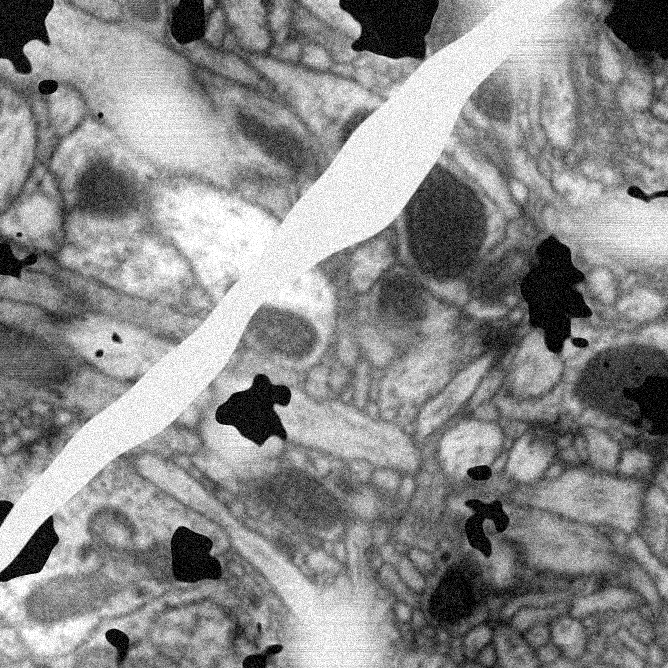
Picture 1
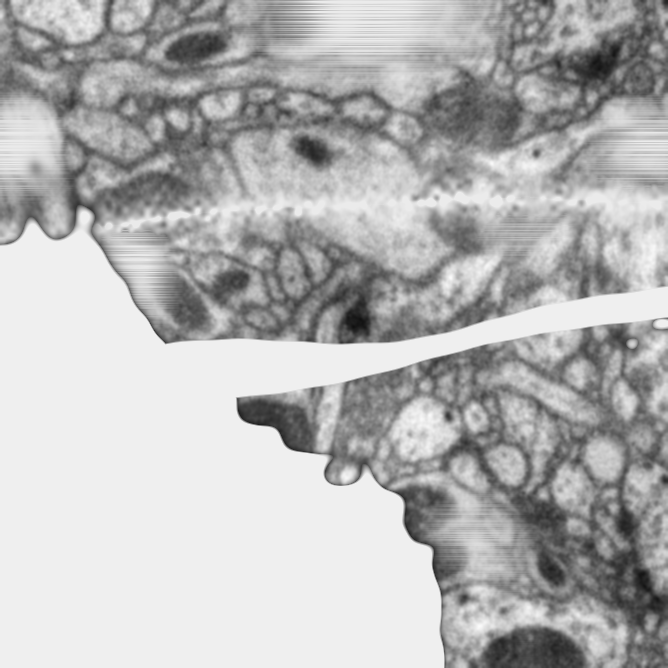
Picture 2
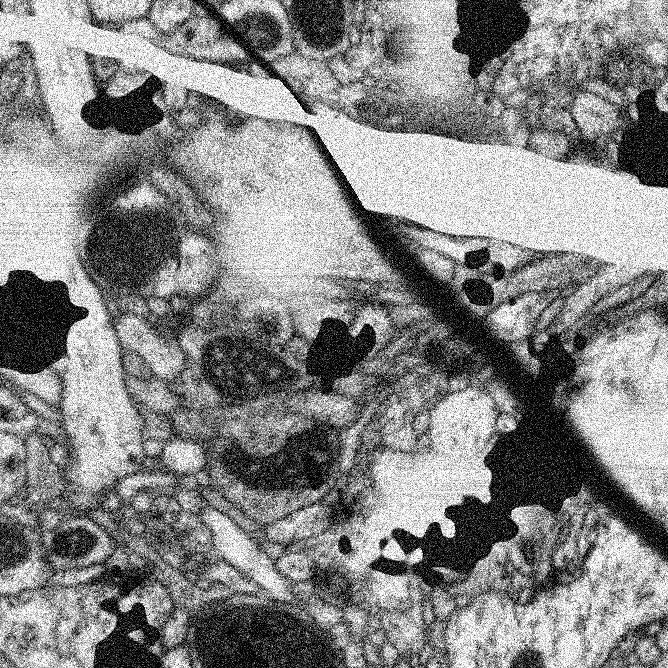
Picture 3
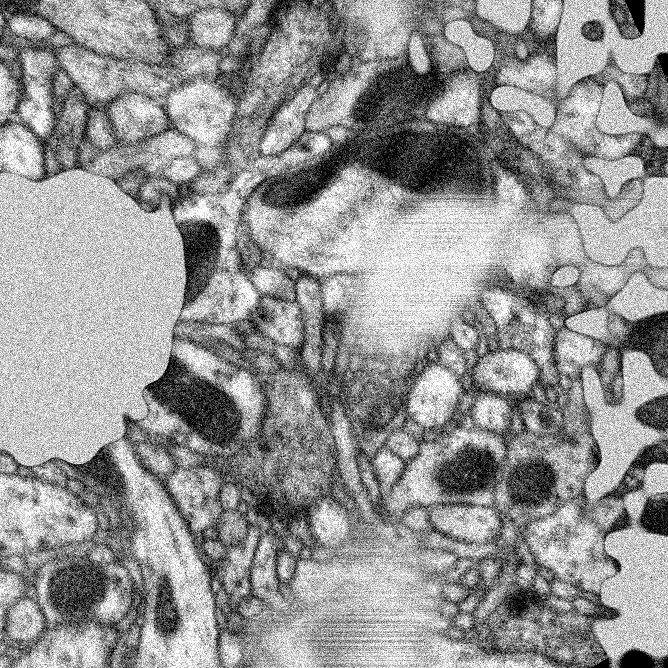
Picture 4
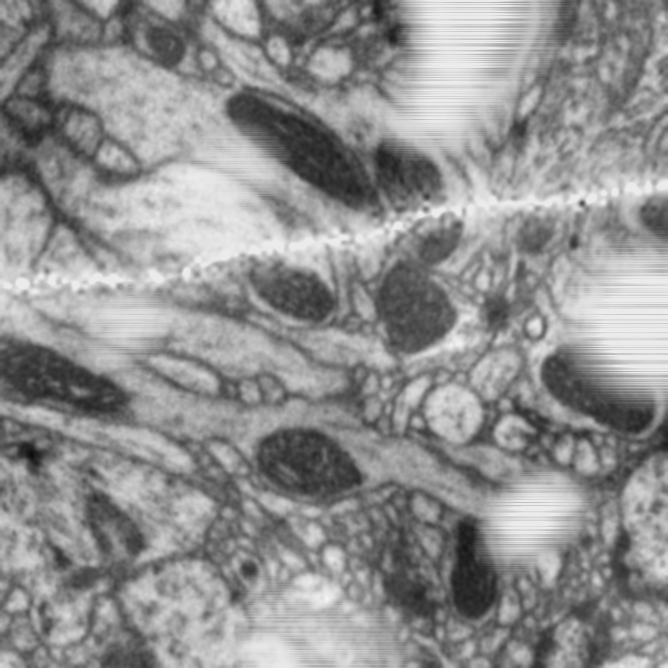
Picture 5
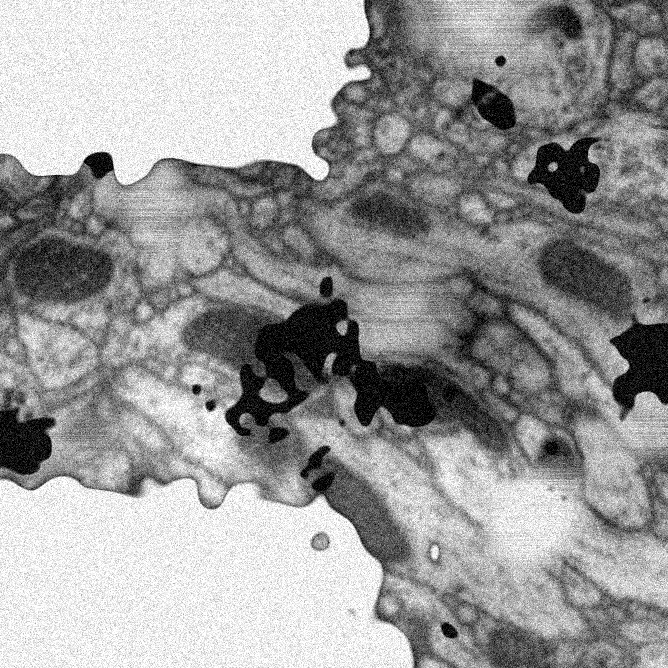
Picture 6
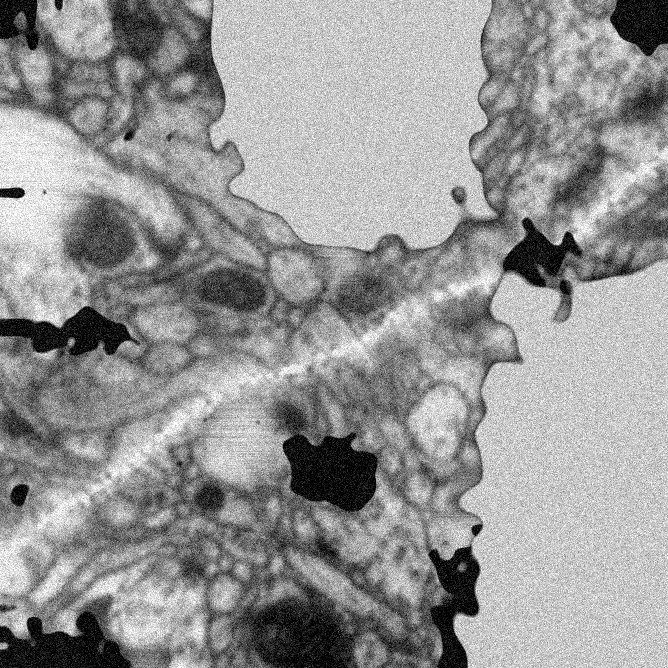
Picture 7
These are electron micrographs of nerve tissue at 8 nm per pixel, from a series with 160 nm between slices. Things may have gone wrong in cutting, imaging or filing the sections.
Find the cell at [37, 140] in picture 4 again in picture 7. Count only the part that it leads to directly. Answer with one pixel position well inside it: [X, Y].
[80, 25]

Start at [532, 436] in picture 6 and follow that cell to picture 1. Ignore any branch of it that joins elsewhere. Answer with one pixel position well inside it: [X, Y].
[34, 218]

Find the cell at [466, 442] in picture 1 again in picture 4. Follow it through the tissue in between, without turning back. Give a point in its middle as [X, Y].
[435, 394]

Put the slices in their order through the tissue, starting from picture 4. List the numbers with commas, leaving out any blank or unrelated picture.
4, 2, 3, 7, 6, 5, 1

